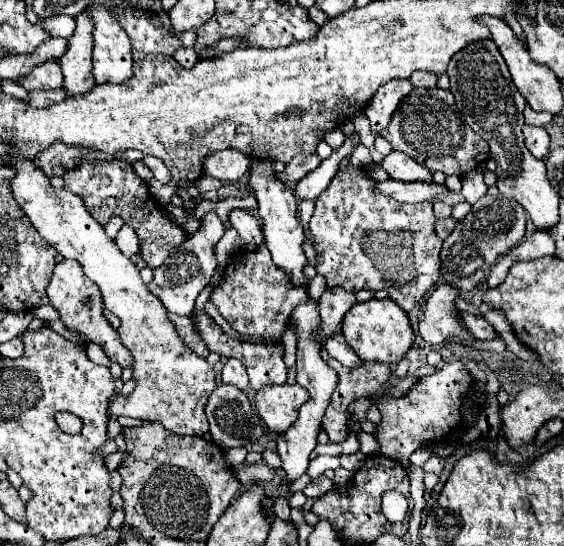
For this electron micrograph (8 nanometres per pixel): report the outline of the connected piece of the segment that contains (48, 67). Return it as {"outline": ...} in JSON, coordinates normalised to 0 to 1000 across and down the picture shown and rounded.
{"outline":[[[82,114],[74,121],[64,121],[43,147],[39,158],[46,165],[99,165],[110,161],[110,132],[103,114]]]}

